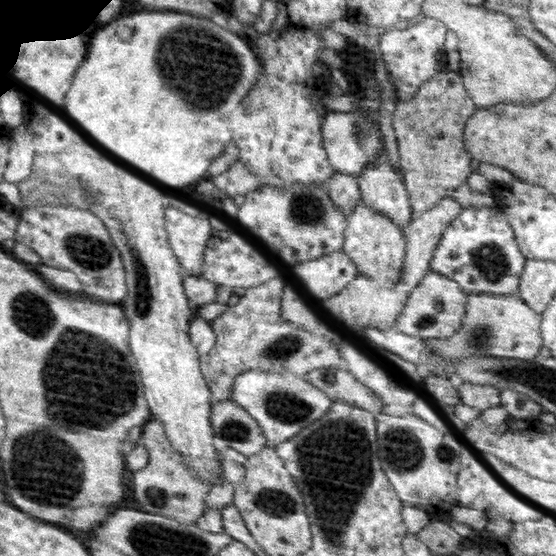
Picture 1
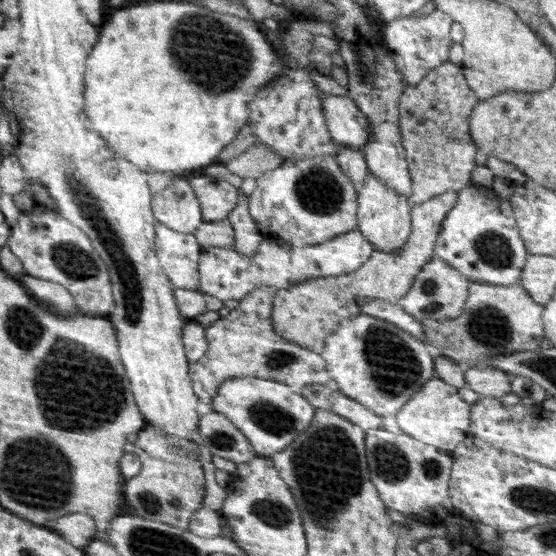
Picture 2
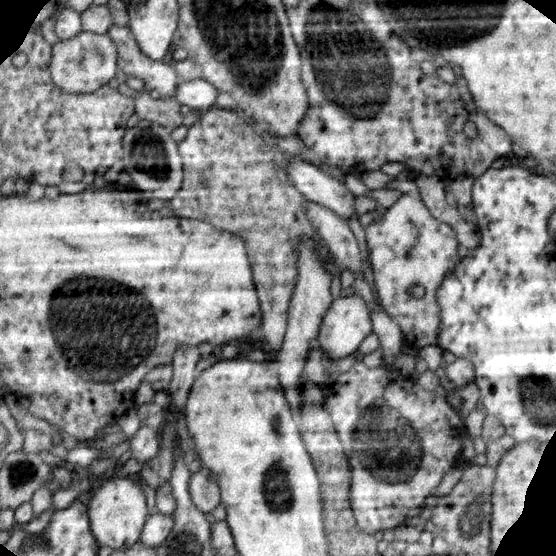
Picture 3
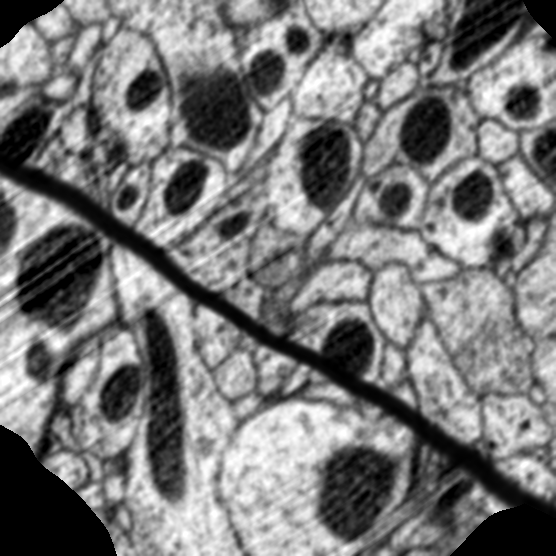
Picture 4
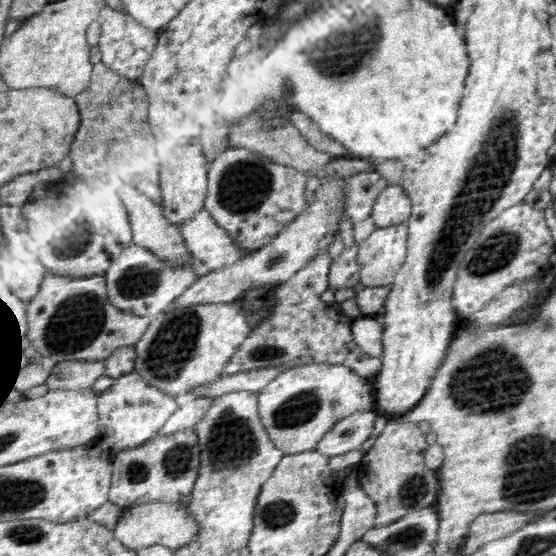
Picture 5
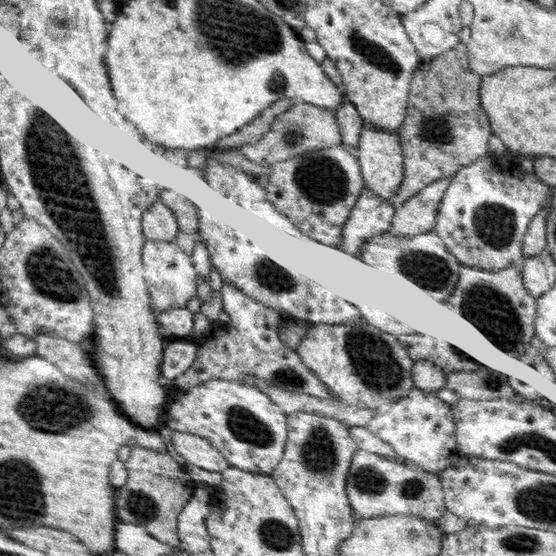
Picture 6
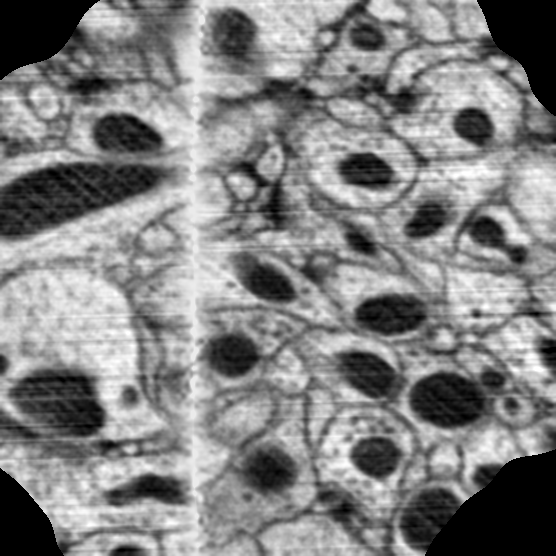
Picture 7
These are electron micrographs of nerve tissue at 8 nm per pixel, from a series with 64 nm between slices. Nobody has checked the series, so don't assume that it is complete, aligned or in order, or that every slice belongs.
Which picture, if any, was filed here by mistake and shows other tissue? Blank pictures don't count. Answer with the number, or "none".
3

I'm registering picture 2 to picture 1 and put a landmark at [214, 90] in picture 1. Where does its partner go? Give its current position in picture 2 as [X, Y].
[222, 80]

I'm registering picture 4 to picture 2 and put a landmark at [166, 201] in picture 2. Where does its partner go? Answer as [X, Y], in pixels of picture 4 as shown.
[235, 386]

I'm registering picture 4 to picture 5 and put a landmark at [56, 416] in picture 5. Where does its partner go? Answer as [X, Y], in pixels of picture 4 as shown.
[392, 41]

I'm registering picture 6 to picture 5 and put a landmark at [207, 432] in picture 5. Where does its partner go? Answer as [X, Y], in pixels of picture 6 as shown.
[342, 455]

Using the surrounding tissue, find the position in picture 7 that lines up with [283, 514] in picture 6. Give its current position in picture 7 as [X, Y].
[460, 144]

